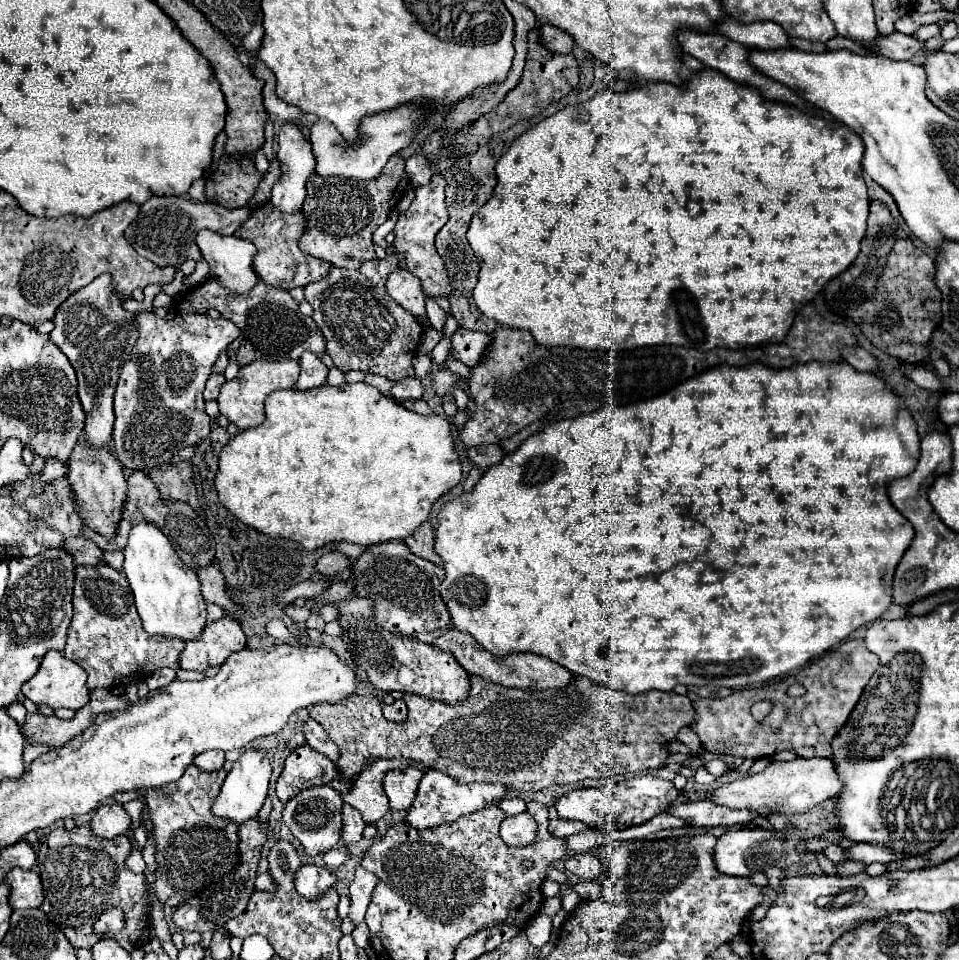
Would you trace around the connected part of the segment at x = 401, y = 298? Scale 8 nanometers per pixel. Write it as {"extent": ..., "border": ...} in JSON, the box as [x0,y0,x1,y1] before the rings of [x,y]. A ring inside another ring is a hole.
{"extent":[386,268,430,330],"border":[[[398,268],[398,272],[388,276],[386,292],[404,310],[408,310],[416,320],[420,320],[424,330],[430,328],[430,322],[428,322],[428,316],[426,316],[426,308],[424,308],[424,292],[422,292],[420,280],[414,274],[410,274],[404,268]]]}

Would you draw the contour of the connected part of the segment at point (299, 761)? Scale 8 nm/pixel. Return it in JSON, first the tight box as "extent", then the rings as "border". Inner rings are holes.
{"extent":[276,744,336,804],"border":[[[302,744],[286,758],[284,770],[276,780],[276,796],[286,804],[312,782],[314,786],[330,784],[336,774],[336,766],[324,754],[312,750],[308,744]]]}

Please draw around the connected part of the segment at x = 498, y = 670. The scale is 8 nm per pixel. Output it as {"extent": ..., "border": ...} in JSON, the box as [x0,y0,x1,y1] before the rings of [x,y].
{"extent":[434,628,572,690],"border":[[[450,628],[444,636],[440,636],[436,642],[434,642],[436,648],[440,650],[448,650],[454,654],[454,658],[458,660],[458,664],[472,676],[482,676],[494,684],[502,684],[502,686],[508,686],[508,688],[528,688],[528,690],[534,690],[534,688],[560,688],[560,686],[566,686],[570,680],[572,680],[572,674],[562,668],[560,664],[544,658],[544,656],[538,656],[538,654],[526,654],[526,652],[520,652],[520,654],[506,654],[506,656],[494,656],[490,652],[486,652],[470,634],[466,632],[460,632],[458,628]]]}

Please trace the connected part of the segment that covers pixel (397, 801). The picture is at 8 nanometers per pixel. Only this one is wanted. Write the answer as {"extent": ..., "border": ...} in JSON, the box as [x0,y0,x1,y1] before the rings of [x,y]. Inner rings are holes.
{"extent":[382,768,422,810],"border":[[[416,768],[386,772],[382,778],[382,786],[390,800],[390,808],[392,810],[408,810],[414,802],[420,780],[422,780],[422,772]]]}

